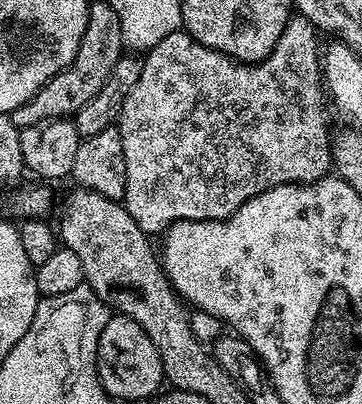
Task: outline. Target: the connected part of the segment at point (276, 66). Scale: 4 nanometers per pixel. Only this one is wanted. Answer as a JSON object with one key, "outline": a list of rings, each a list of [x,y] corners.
{"outline":[[[300,16],[290,17],[287,28],[283,28],[283,36],[279,36],[273,51],[263,61],[252,64],[238,62],[235,58],[229,58],[226,54],[220,54],[199,44],[199,40],[186,34],[184,29],[176,30],[171,36],[163,36],[159,44],[151,47],[143,58],[143,72],[139,72],[139,80],[135,80],[135,88],[127,92],[127,100],[123,100],[121,116],[115,123],[123,140],[123,160],[127,160],[127,184],[123,205],[135,220],[135,224],[139,224],[142,232],[157,236],[168,230],[173,222],[224,220],[234,214],[244,202],[259,196],[259,192],[267,192],[273,186],[282,186],[288,182],[308,184],[330,173],[333,165],[331,129],[329,130],[329,122],[325,119],[327,102],[323,97],[323,75],[320,71],[321,58],[319,46],[317,50],[317,36],[319,36],[318,28],[307,19]]]}

